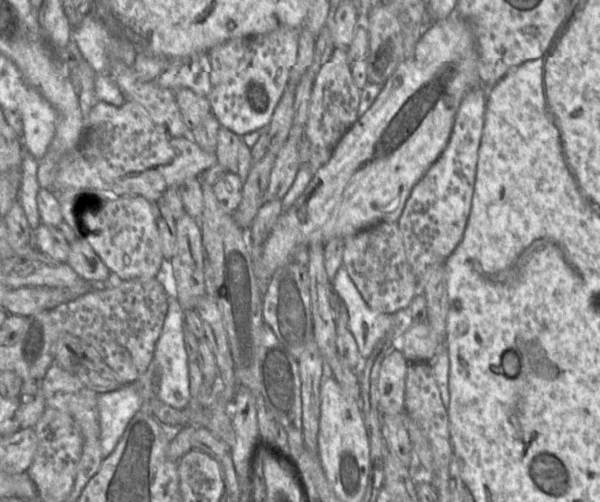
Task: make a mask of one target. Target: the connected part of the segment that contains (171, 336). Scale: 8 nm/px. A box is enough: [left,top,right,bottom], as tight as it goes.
[97,297,192,460]

